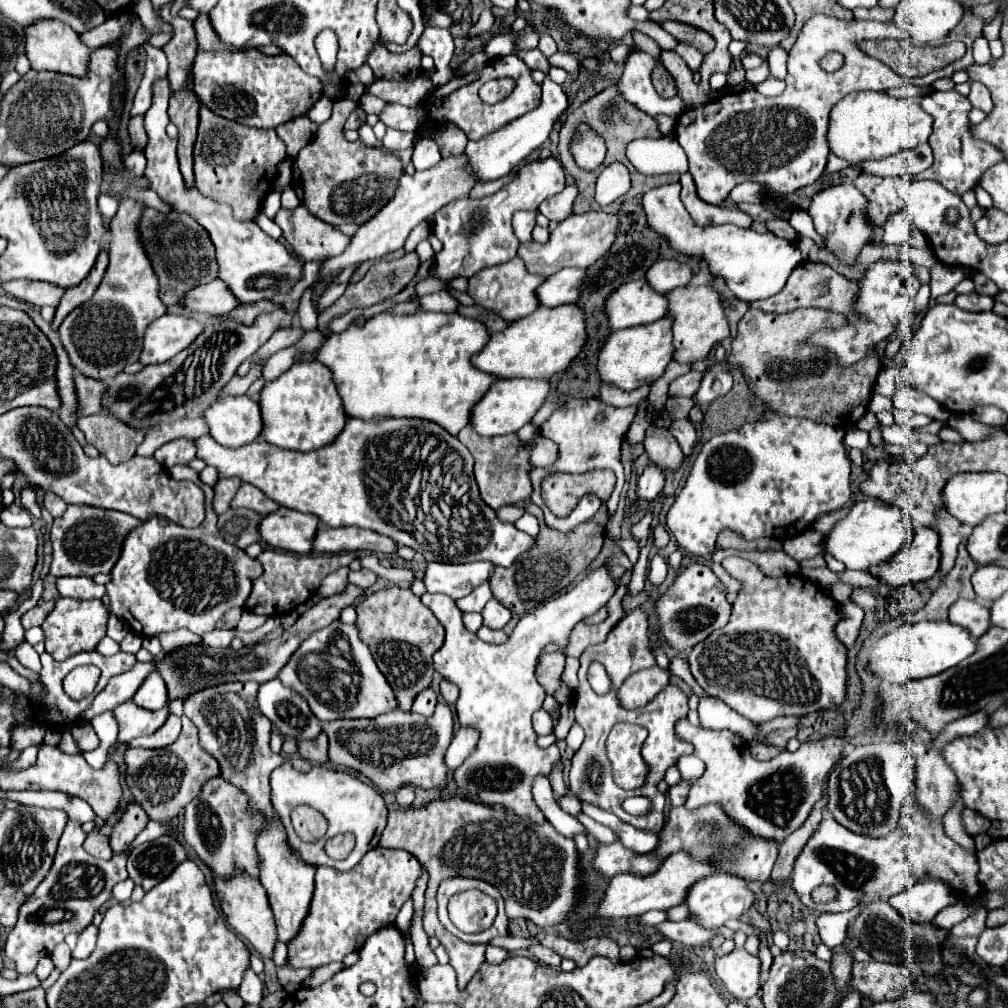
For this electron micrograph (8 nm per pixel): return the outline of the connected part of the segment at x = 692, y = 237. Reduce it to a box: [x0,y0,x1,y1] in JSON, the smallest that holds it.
[643,182,801,302]

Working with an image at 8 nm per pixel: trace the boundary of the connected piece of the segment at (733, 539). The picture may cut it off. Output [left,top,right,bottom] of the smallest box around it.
[715,530,743,550]

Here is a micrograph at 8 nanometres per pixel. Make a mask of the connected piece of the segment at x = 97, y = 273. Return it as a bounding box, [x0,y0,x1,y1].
[53,248,109,328]

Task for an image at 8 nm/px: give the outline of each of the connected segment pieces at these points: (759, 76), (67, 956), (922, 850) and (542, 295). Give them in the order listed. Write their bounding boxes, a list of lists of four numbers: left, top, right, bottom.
[[747,62,769,84],[51,942,71,972],[791,794,983,912],[537,268,585,306]]

